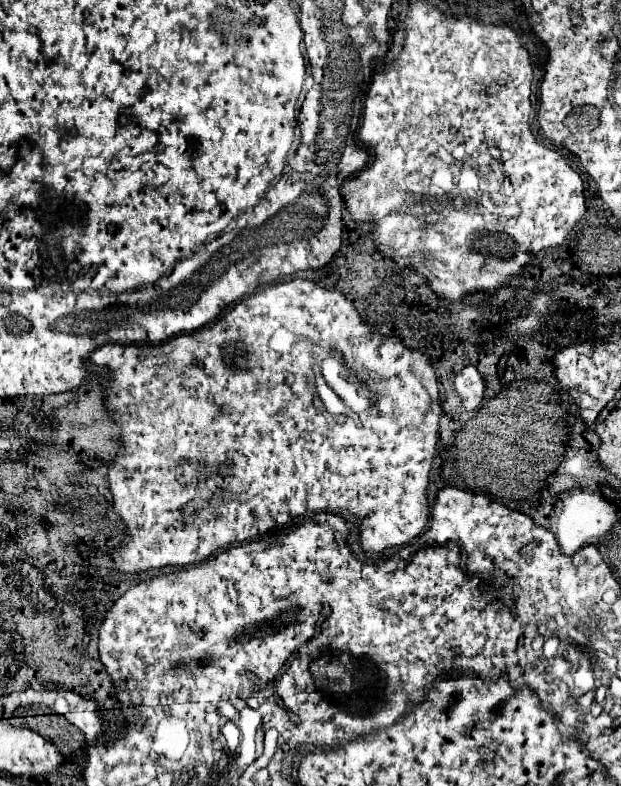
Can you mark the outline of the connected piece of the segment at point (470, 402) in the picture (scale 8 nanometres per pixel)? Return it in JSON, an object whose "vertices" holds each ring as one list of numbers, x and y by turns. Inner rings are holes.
{"vertices":[[468,365,458,373,458,377,454,381,454,387,460,393,466,411,478,409,480,399,484,395,484,379,474,365]]}

